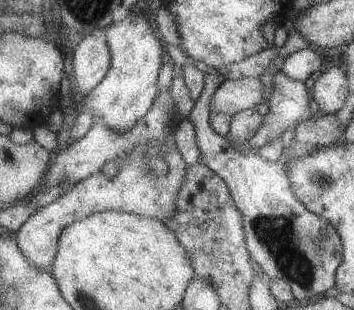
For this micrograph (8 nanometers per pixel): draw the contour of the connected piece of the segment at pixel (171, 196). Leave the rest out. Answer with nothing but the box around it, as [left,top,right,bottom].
[18,129,189,273]

